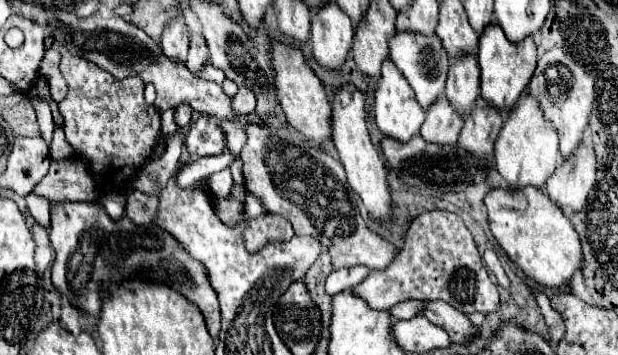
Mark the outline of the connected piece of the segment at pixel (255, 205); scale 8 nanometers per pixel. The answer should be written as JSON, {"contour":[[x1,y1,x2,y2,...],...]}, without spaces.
{"contour":[[250,194,248,200,246,200,246,218,254,218,254,216,260,216,260,214,264,214,262,202]]}

